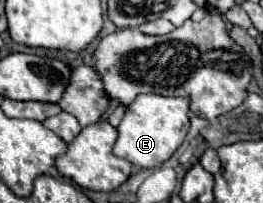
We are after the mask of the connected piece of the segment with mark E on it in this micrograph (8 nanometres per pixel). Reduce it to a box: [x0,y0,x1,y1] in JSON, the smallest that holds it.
[112,95,188,167]

